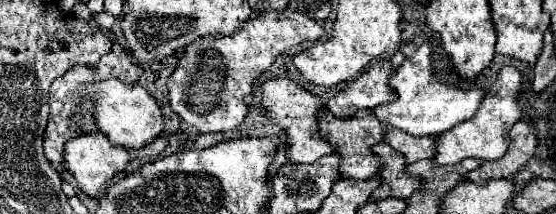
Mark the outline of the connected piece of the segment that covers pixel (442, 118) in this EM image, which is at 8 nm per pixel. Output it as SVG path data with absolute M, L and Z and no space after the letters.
M423 42L393 72L391 90L397 94L397 100L375 106L371 112L379 122L391 124L411 136L439 136L439 134L451 130L453 126L471 118L477 112L481 98L485 96L485 92L479 88L459 90L459 88L441 84L431 70L431 46L427 42Z

